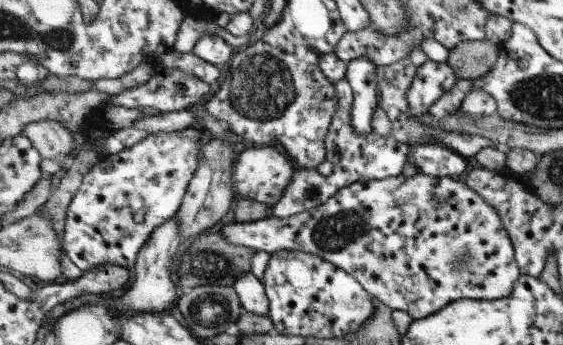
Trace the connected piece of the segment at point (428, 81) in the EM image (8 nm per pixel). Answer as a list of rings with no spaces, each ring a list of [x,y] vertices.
[[[427,60],[418,66],[406,95],[411,117],[422,125],[428,124],[429,110],[434,101],[449,93],[458,81],[453,69],[445,62]]]

